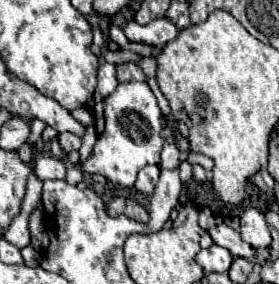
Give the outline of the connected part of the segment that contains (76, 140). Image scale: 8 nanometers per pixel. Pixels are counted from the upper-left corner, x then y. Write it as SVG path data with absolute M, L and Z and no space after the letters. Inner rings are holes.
M60 133L58 135L58 141L60 141L60 147L62 147L62 151L68 155L70 151L78 151L80 149L80 137L76 137L76 135L72 135L72 133Z

